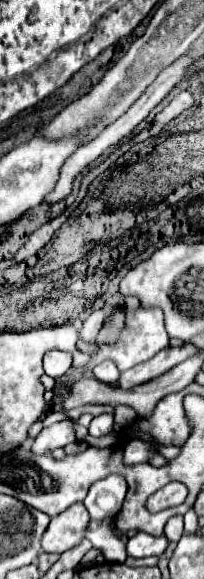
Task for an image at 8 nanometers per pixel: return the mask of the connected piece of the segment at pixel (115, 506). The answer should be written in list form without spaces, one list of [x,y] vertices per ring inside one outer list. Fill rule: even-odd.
[[[109,475],[91,485],[89,495],[85,497],[83,503],[93,521],[113,519],[121,511],[125,493],[127,493],[125,479],[121,479],[121,475]]]

